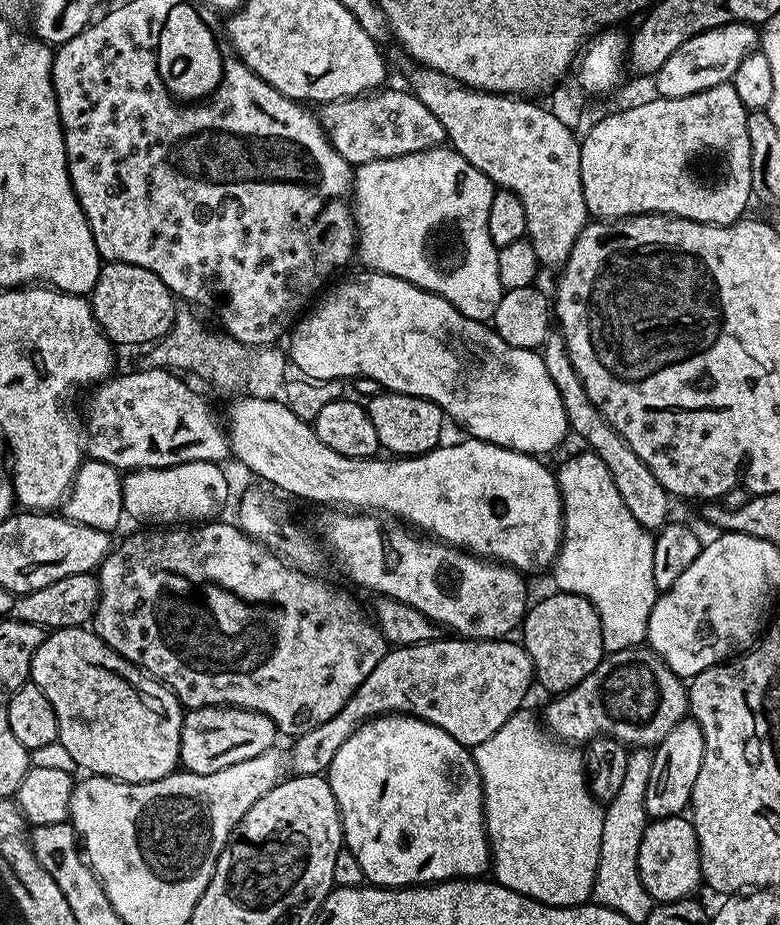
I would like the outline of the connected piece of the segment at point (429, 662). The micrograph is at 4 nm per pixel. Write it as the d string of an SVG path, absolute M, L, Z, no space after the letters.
M437 638L428 640L423 644L406 645L404 647L396 646L389 650L382 658L382 662L378 662L378 666L374 666L374 670L370 670L370 674L366 674L366 682L362 682L362 686L358 686L358 690L354 690L354 694L346 702L346 706L342 706L342 710L338 710L338 714L334 714L334 718L330 718L330 722L322 722L322 726L314 726L314 730L297 736L291 741L292 756L290 752L286 760L287 767L297 776L318 776L327 773L330 762L334 758L334 754L338 754L338 746L342 746L342 742L346 742L346 738L350 738L350 734L354 734L354 730L358 730L368 720L374 720L378 716L386 716L389 714L416 716L419 720L430 722L434 726L446 730L446 734L450 734L450 738L454 738L458 743L464 745L464 747L469 750L478 747L482 742L486 742L486 738L490 738L495 732L502 730L502 726L506 726L506 722L510 717L525 707L524 699L527 698L528 691L534 688L533 669L529 649L525 647L523 643L520 643L522 645L515 644L515 639L512 638L505 638L503 640L448 639L452 640Z

